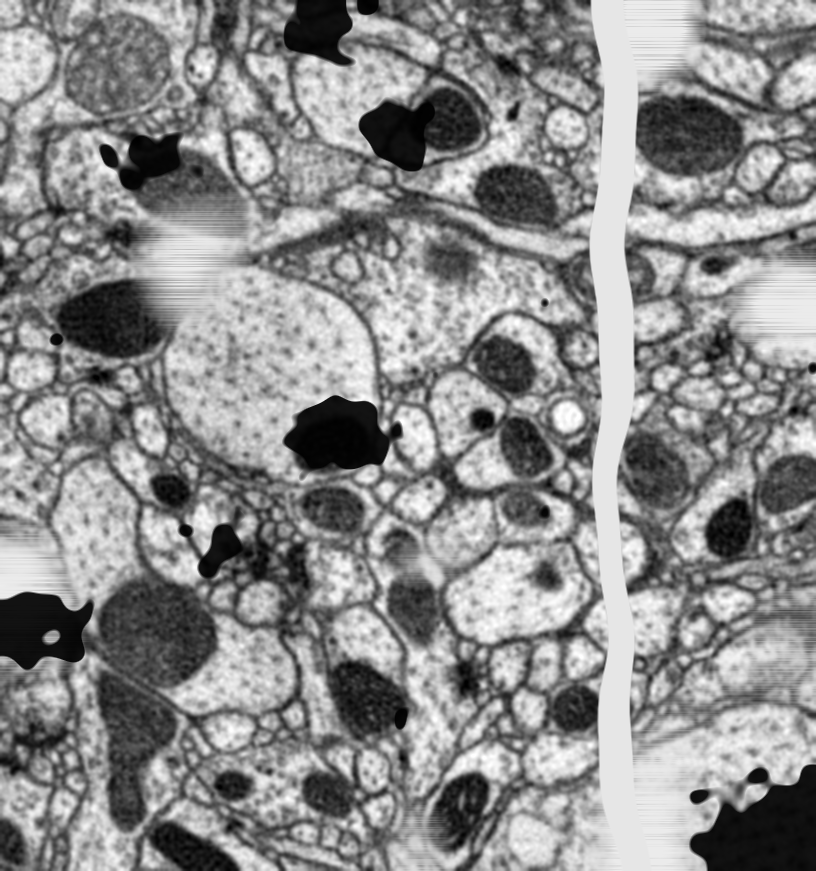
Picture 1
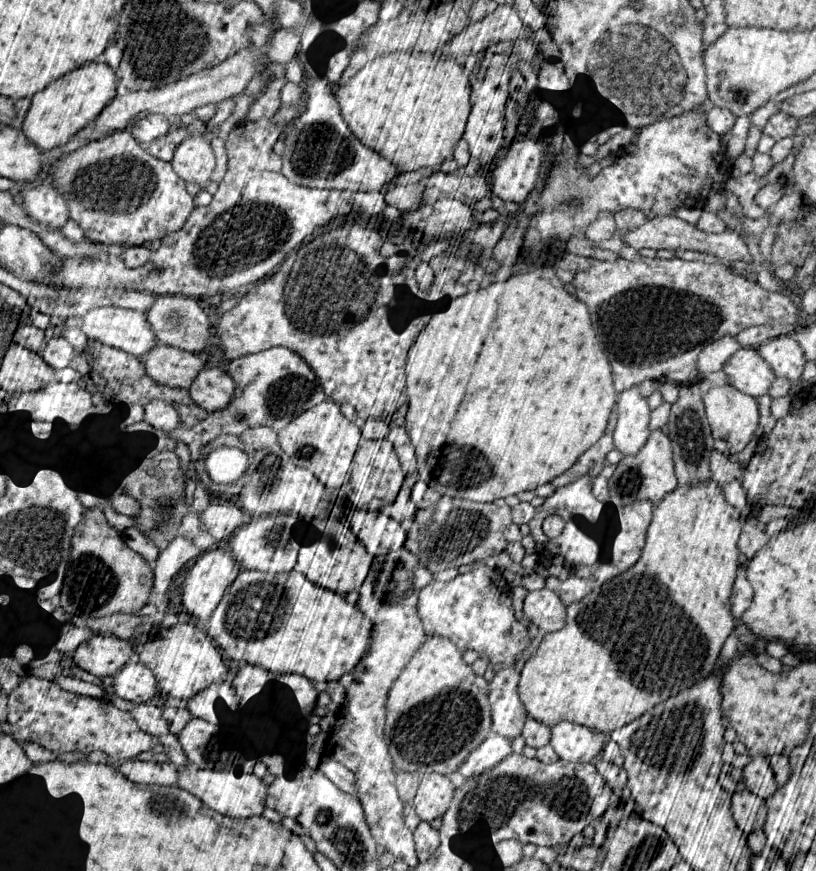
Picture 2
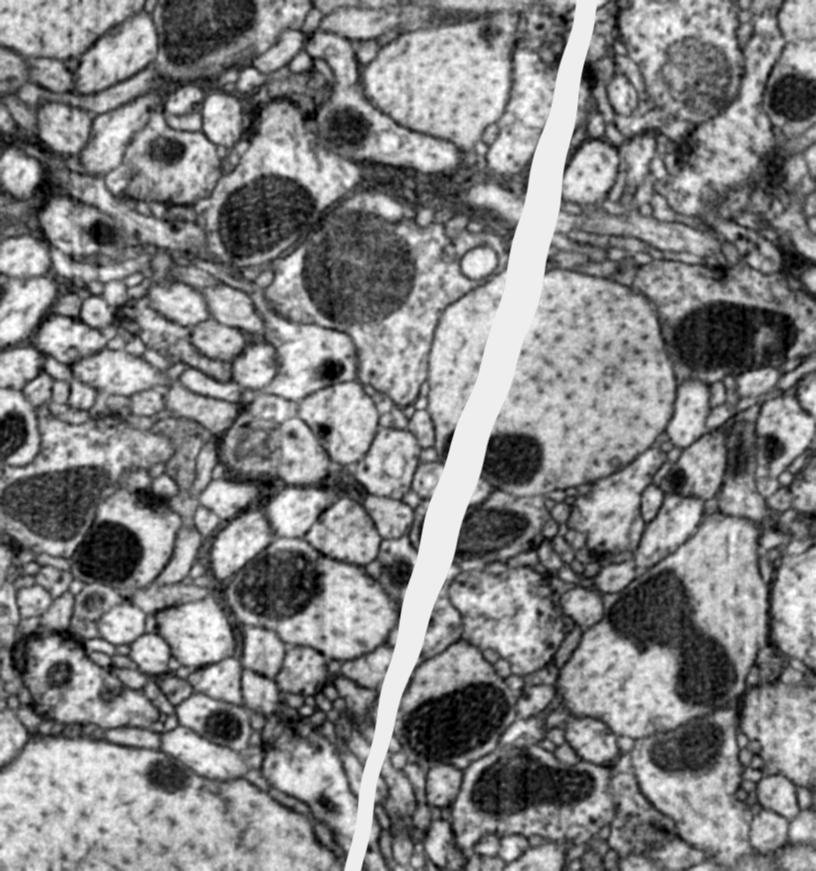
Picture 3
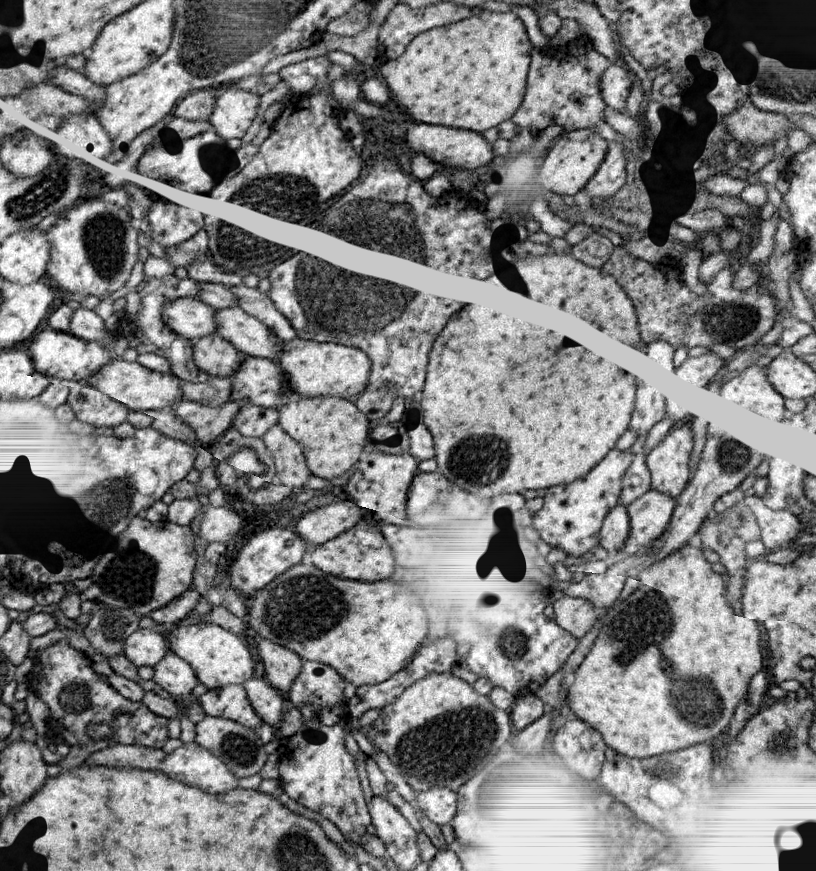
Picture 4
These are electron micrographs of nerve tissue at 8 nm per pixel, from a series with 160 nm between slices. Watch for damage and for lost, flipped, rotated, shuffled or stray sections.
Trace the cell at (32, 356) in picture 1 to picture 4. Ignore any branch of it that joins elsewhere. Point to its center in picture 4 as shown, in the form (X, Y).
(795, 380)

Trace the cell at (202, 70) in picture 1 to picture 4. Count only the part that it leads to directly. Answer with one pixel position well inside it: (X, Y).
(616, 83)

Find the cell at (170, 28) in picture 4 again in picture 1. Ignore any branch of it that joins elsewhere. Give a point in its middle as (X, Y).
(741, 74)

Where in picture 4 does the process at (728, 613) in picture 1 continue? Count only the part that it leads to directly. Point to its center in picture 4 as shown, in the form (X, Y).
(145, 648)

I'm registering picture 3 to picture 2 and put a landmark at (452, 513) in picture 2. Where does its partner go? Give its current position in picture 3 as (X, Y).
(495, 506)

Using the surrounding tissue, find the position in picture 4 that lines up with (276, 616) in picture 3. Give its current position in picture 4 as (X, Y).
(288, 637)

